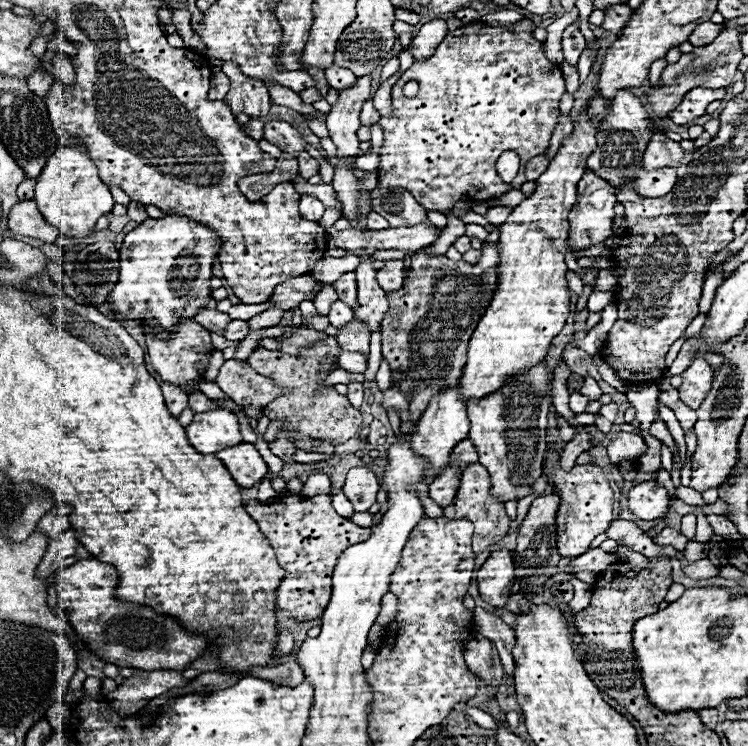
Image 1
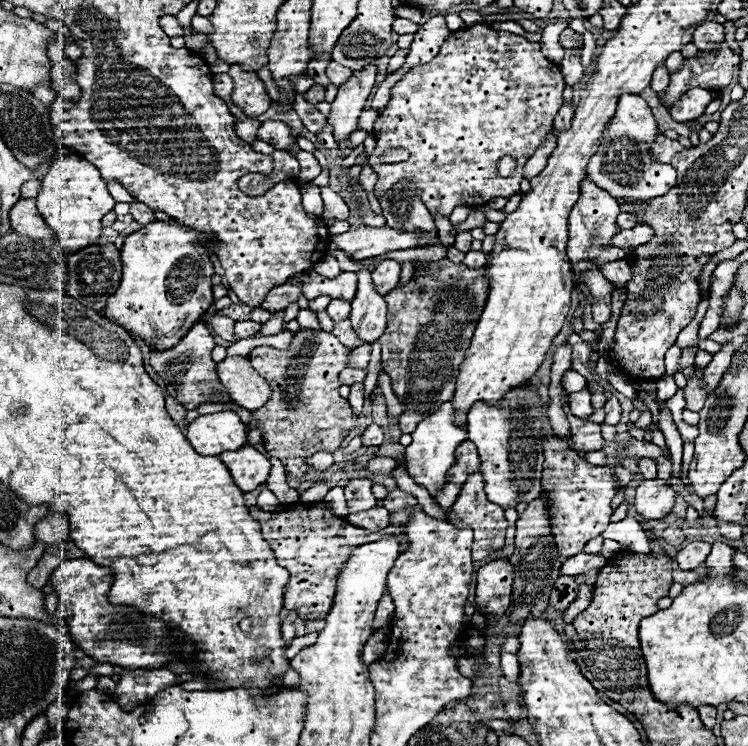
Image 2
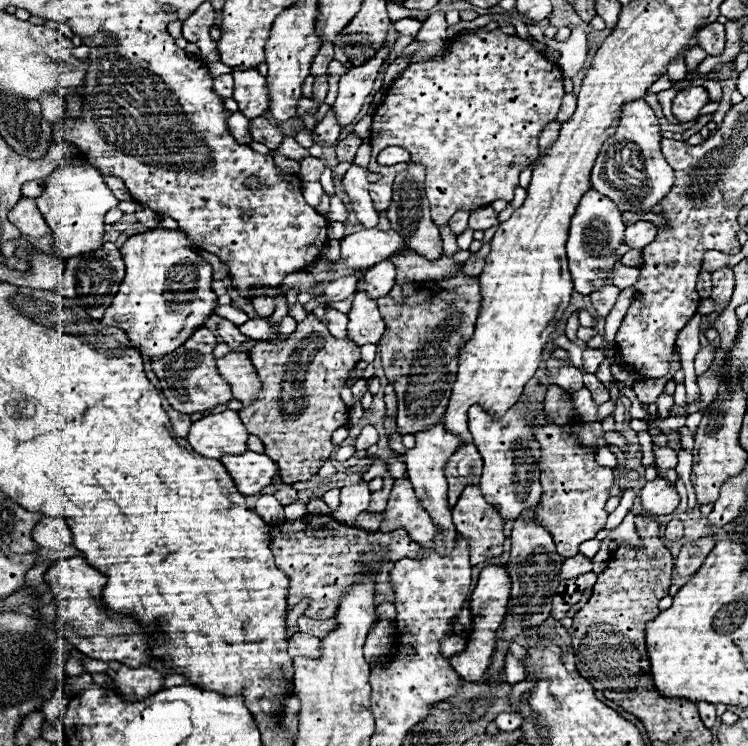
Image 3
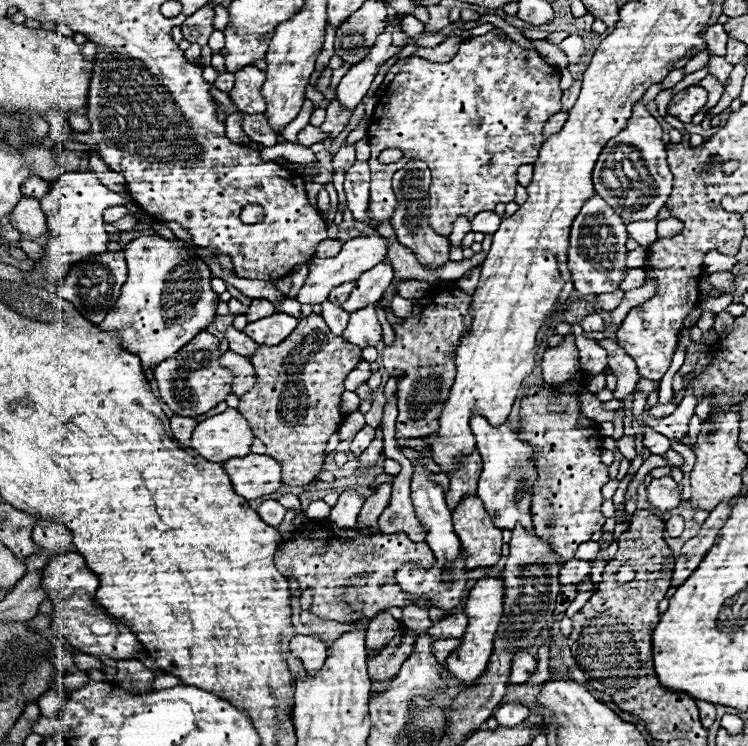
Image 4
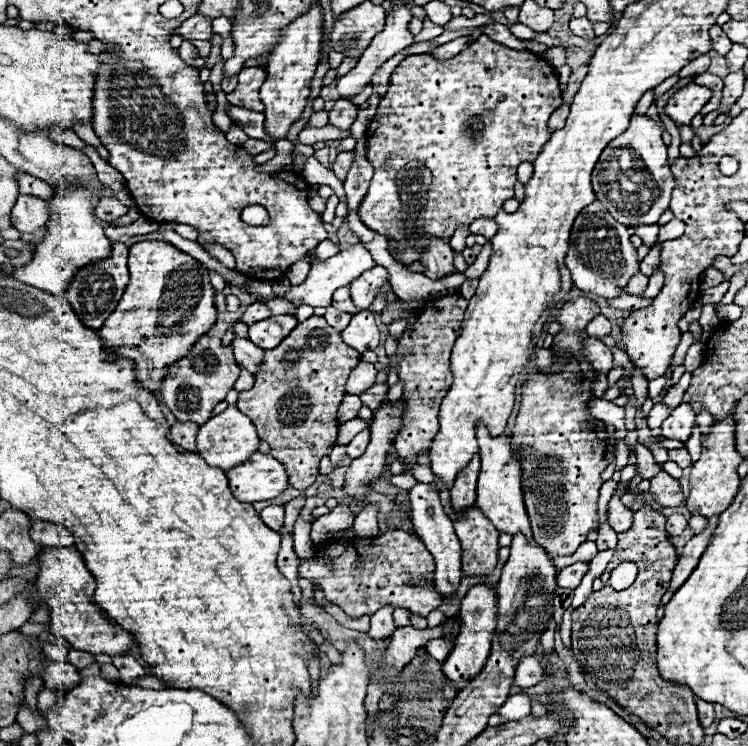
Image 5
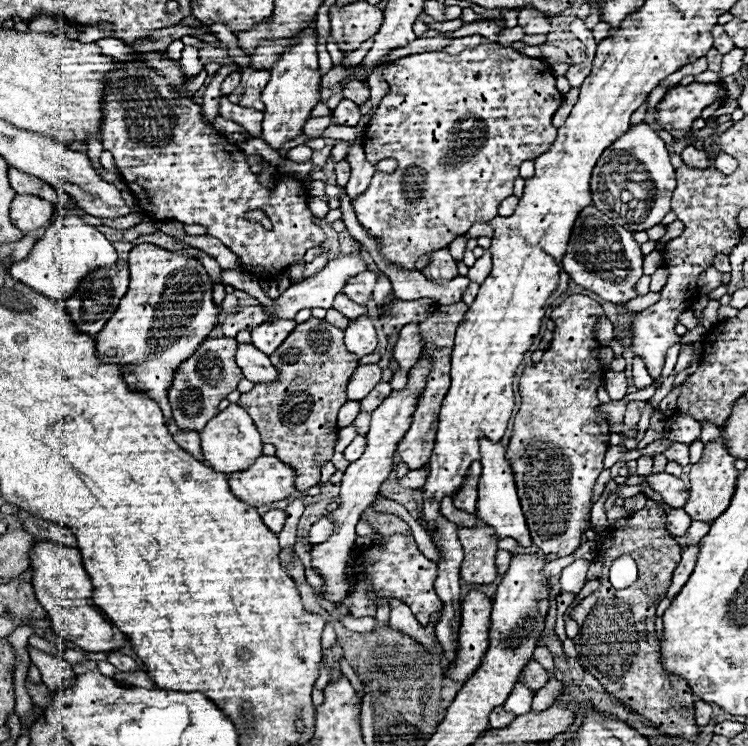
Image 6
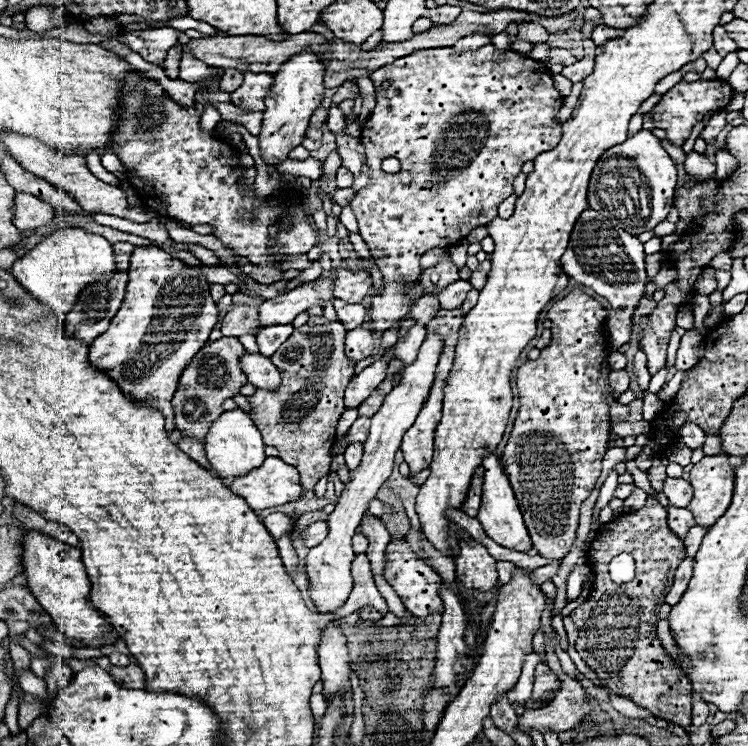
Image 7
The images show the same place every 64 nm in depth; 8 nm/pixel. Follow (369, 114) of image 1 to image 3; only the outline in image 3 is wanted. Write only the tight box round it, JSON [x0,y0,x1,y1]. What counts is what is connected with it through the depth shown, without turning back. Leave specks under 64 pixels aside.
[354,115,372,139]

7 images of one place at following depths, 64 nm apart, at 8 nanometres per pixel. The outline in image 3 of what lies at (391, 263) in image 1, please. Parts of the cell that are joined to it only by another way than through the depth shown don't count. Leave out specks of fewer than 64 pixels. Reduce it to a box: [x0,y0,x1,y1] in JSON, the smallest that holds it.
[358,260,396,298]

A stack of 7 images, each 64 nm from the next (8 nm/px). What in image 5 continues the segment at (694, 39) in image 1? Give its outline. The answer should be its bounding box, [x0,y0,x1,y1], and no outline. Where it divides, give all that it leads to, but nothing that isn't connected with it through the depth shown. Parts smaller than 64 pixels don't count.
[710,24,732,56]

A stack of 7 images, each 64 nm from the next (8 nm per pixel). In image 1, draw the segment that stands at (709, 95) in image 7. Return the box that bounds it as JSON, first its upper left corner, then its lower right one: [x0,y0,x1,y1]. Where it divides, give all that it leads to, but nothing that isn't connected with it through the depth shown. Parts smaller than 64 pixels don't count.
[670,88,726,124]

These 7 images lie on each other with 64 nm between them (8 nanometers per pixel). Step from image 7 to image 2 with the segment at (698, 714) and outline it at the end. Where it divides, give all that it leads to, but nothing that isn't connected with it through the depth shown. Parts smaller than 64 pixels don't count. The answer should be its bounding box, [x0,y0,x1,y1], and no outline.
[698,706,716,728]

